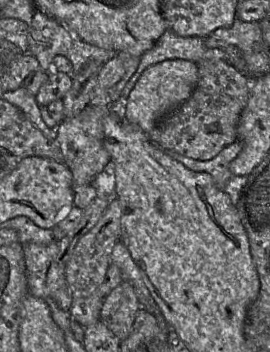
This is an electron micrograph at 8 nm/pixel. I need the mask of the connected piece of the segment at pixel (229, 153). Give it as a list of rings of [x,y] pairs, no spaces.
[[[237,140],[225,147],[214,158],[201,161],[177,154],[174,151],[164,150],[170,157],[182,163],[186,168],[194,172],[205,172],[211,175],[215,185],[223,190],[227,182],[233,176],[229,166],[242,150],[242,142]]]

